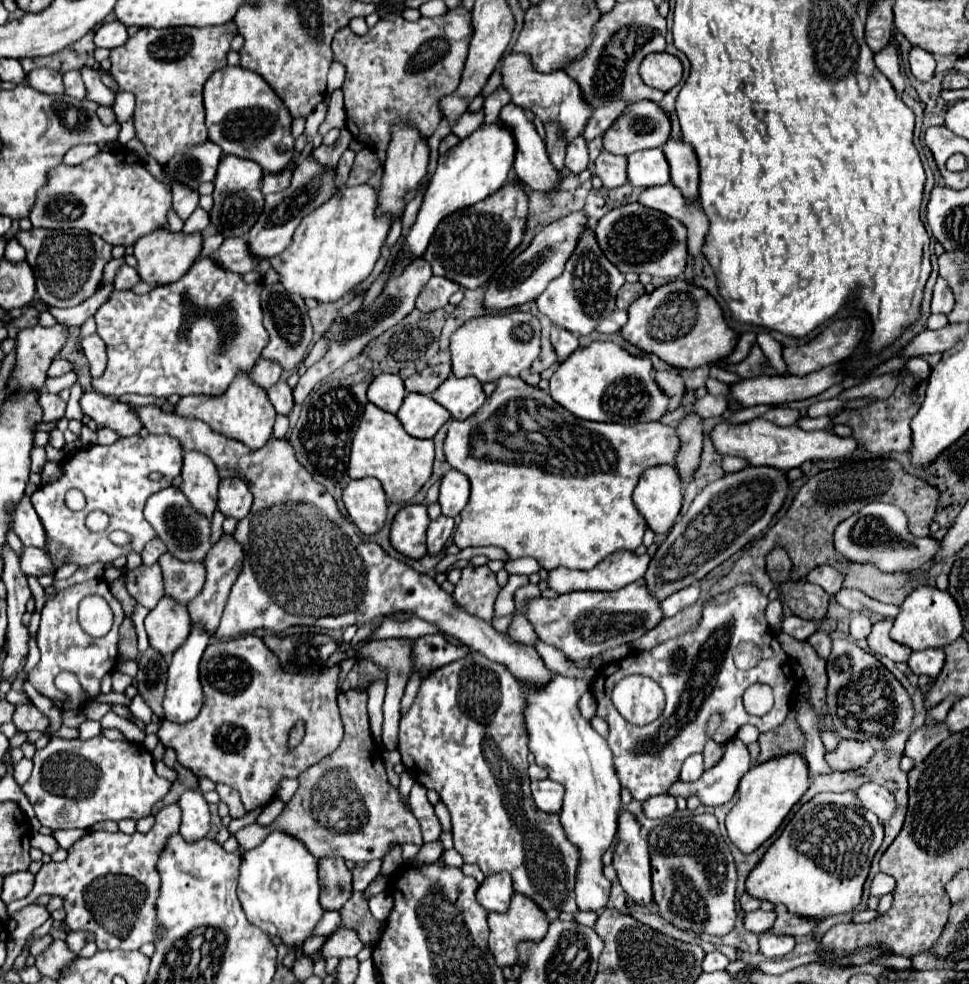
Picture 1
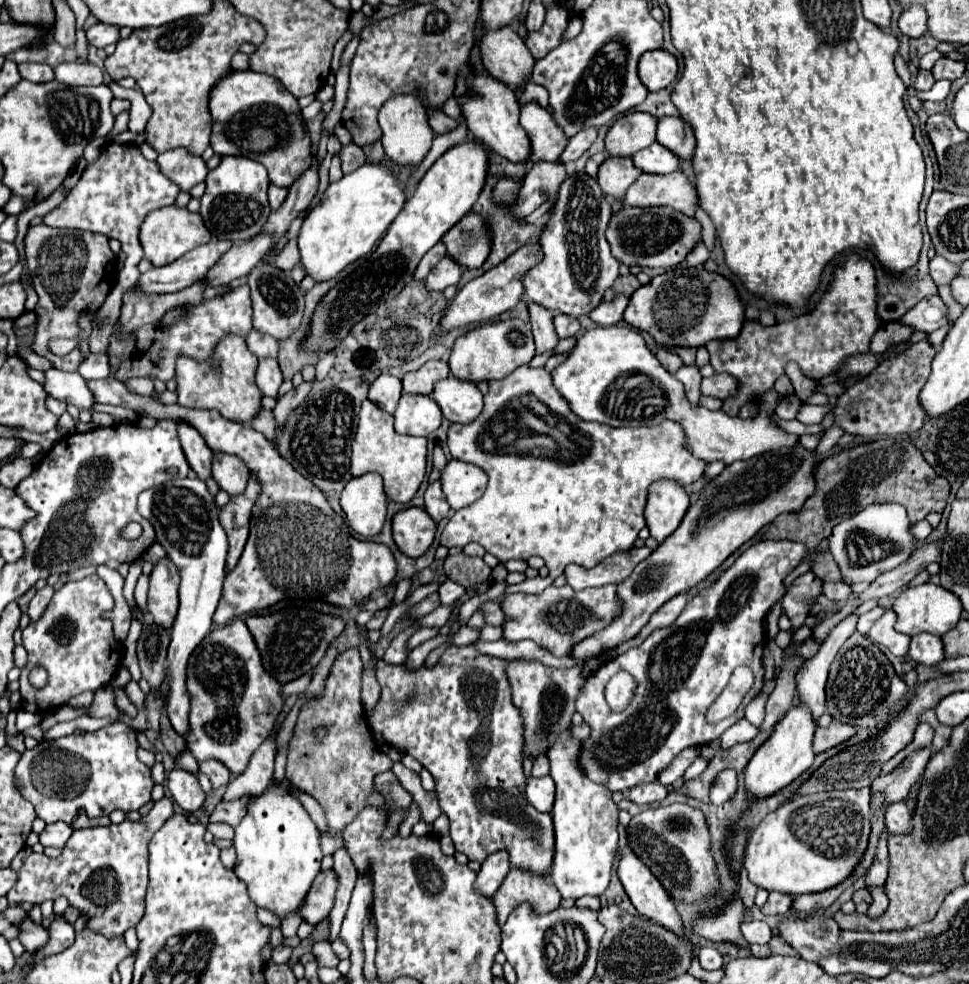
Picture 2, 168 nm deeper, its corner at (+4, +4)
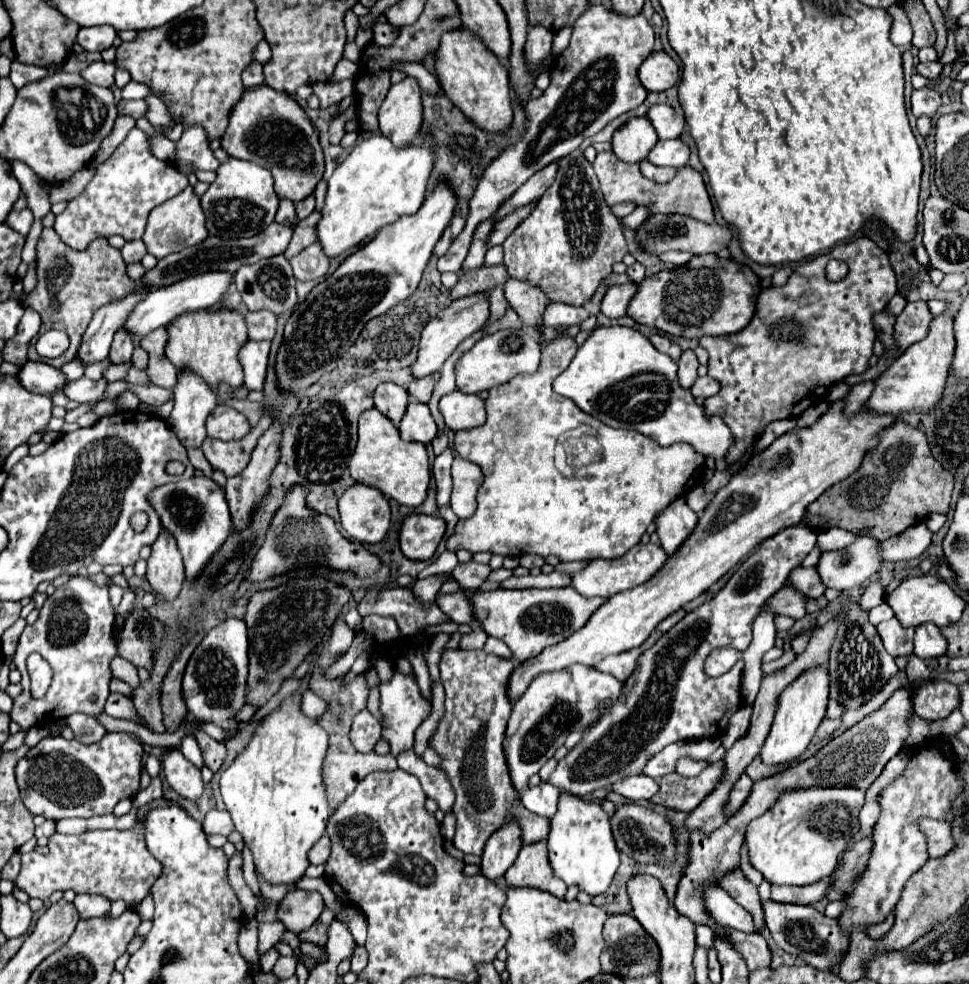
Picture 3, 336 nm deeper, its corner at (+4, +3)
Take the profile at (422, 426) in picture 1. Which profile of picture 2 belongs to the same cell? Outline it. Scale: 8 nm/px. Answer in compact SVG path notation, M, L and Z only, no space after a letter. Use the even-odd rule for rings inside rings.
M401 395L395 411L395 431L401 435L429 435L441 425L439 405L425 395Z

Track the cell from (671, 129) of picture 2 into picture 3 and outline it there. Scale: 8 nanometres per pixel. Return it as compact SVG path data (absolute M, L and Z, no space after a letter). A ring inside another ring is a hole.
M667 104L651 106L651 110L647 112L647 118L655 126L659 138L673 138L675 140L675 138L681 138L683 130L685 130L683 114L679 114L677 110L673 110Z

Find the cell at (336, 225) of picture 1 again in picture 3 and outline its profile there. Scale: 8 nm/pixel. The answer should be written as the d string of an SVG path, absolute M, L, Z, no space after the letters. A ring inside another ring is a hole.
M385 136L361 140L329 178L325 206L317 222L317 242L323 246L325 256L337 258L363 240L373 238L383 226L393 224L403 214L417 212L425 200L431 166L431 140L423 146L407 148L395 148Z

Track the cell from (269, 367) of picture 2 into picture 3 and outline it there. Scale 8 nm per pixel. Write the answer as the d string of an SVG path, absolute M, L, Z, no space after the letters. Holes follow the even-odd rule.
M249 340L239 352L239 360L245 372L245 386L249 390L263 390L267 378L267 362L269 362L269 342L253 342Z

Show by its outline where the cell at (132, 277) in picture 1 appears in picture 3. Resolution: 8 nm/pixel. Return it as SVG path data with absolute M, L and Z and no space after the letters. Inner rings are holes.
M121 328L119 332L115 332L115 338L113 338L113 344L111 344L111 352L109 352L109 360L113 364L129 362L131 354L133 354L133 348L135 348L135 342L133 342L131 332L127 328Z

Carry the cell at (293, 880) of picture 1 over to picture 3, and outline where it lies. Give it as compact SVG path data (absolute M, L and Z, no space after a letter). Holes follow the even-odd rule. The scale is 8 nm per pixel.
M299 694L287 696L281 706L263 720L247 748L221 776L221 796L233 816L235 830L243 836L245 846L253 854L257 876L269 884L285 884L287 888L295 888L295 884L305 876L305 870L311 866L307 854L325 834L325 826L331 816L321 784L321 762L327 748L327 732L315 720L305 718L299 704Z

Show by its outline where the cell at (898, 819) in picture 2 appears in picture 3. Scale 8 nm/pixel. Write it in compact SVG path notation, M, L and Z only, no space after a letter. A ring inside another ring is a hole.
M921 818L917 826L921 832L925 832L925 844L927 844L927 852L931 858L945 856L953 848L951 828L947 822L933 820L933 818Z

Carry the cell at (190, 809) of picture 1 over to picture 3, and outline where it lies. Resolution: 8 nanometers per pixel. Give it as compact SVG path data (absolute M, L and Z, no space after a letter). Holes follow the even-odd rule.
M177 748L165 750L163 758L163 772L169 786L185 800L199 800L203 794L203 780L201 770L193 766L189 760L181 756Z

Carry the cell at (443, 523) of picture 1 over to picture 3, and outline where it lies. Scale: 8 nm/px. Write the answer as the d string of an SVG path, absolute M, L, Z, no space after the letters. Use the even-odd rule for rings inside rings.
M445 450L433 462L437 508L443 508L443 506L449 504L449 496L451 496L451 474L449 474L449 468L451 468L451 462L453 462L453 452L451 450Z

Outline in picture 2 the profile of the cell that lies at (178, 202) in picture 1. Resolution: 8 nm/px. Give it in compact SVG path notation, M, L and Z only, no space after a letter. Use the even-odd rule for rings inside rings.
M183 147L161 153L157 157L157 163L159 163L163 175L167 175L171 181L175 181L185 191L191 189L193 185L205 181L207 173L209 173L203 157L191 155L191 153L183 151Z

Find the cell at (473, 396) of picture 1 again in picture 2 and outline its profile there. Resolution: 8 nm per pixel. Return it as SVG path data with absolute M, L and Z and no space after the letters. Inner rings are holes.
M447 377L435 385L433 399L451 423L471 423L483 409L483 395L477 385Z

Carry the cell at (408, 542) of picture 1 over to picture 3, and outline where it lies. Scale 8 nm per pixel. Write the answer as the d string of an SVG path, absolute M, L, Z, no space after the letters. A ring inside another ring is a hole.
M409 514L399 530L401 552L411 560L429 560L445 534L445 522L437 516Z

